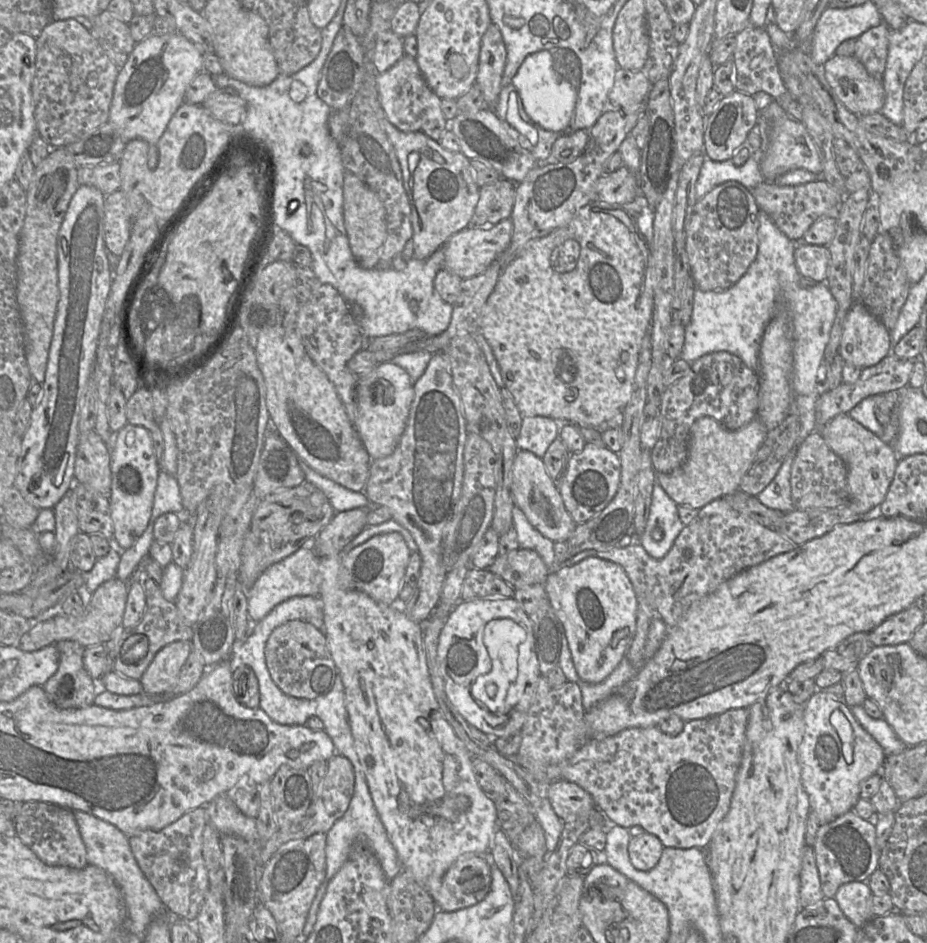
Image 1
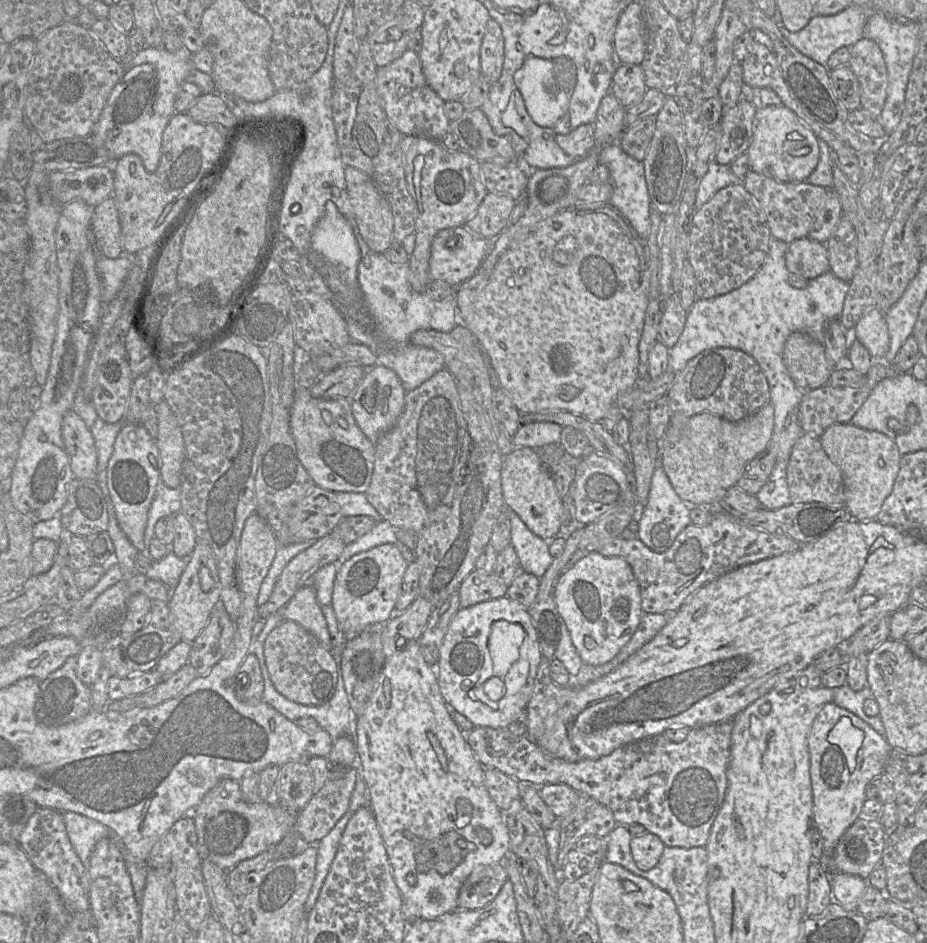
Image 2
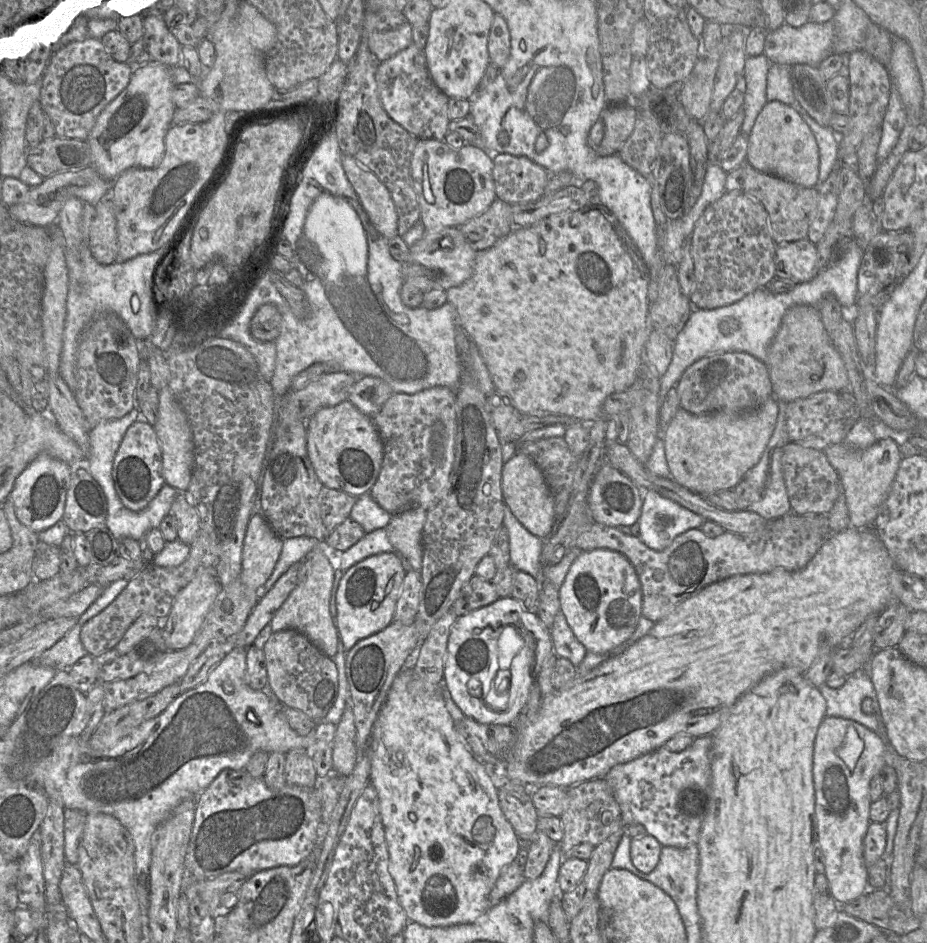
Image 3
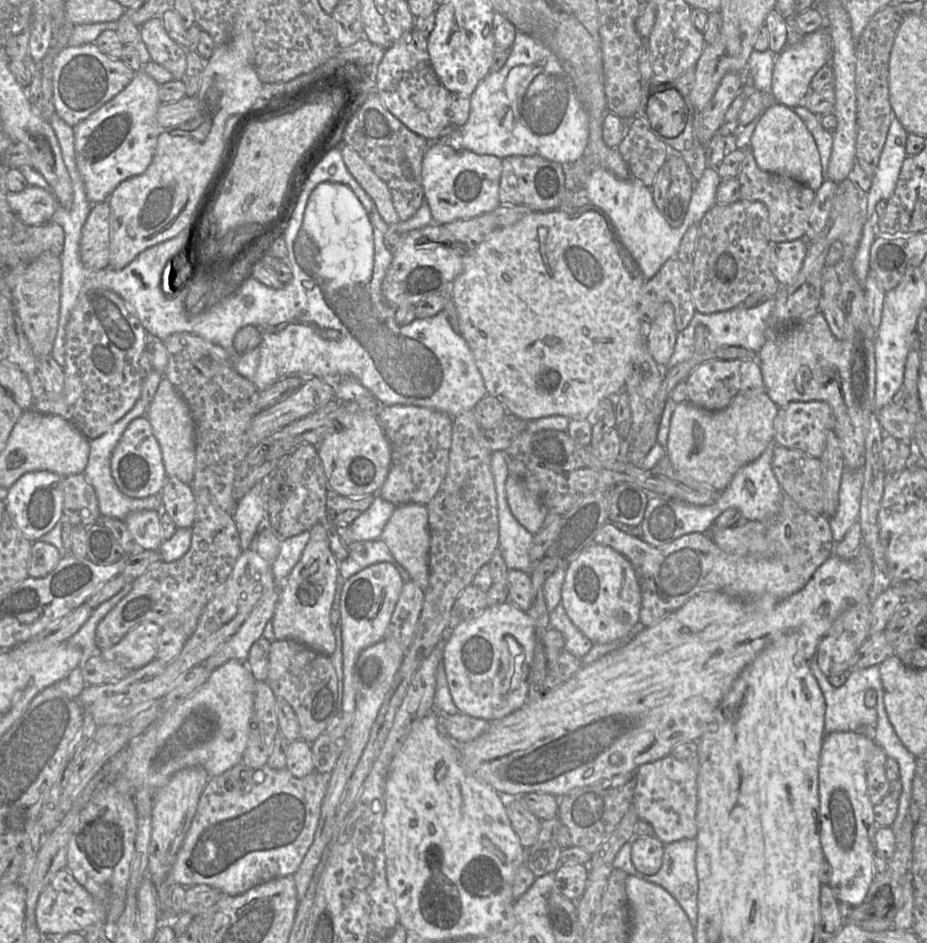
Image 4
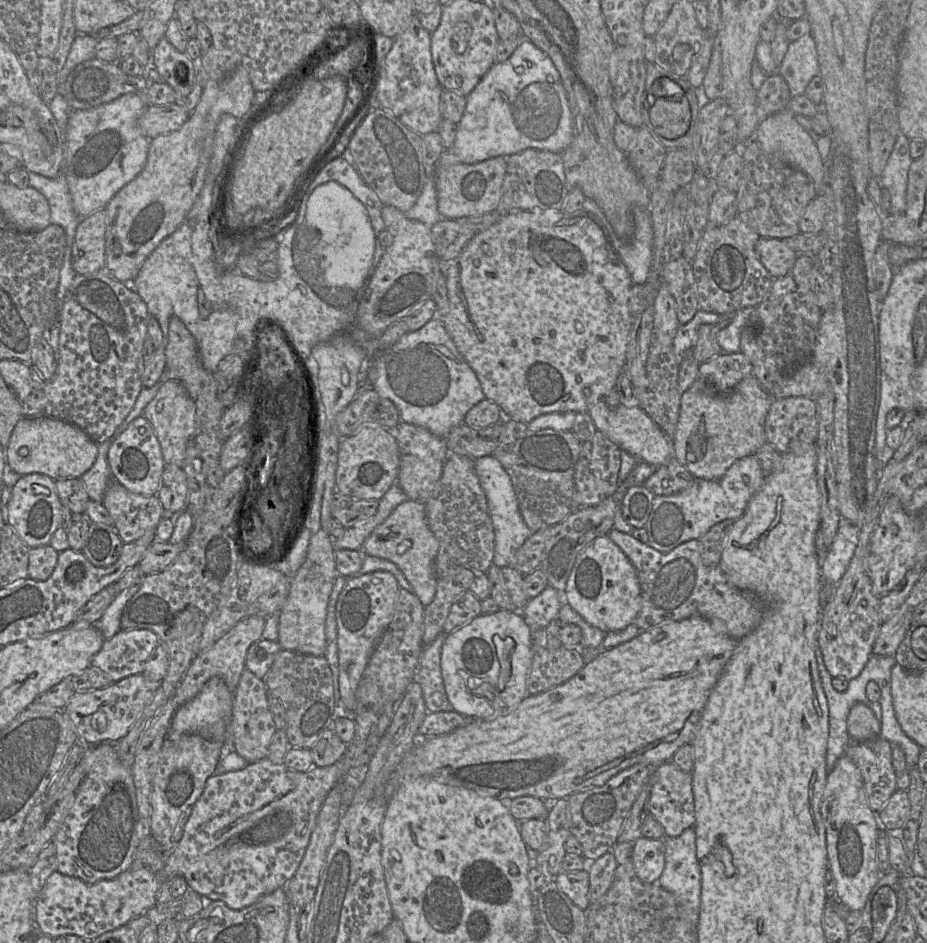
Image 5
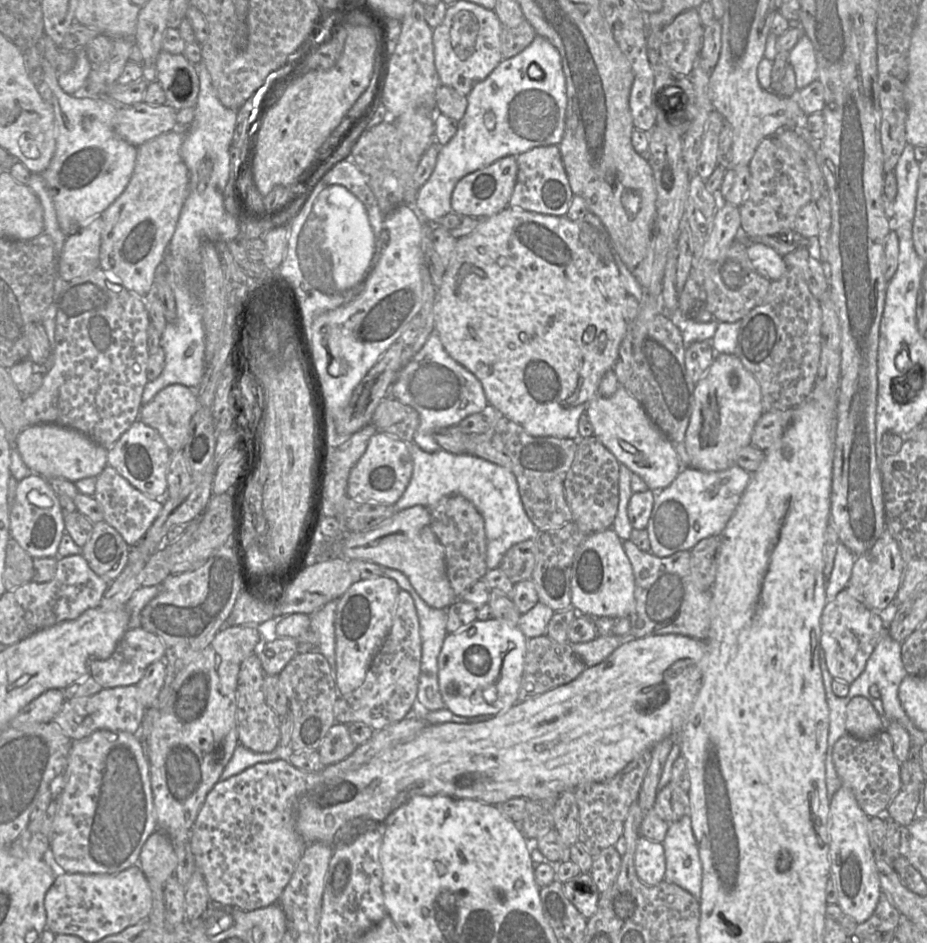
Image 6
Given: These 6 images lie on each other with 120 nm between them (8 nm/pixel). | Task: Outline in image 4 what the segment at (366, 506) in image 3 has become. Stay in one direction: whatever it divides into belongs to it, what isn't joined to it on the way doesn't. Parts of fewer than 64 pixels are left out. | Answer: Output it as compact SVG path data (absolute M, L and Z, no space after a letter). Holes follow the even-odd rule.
M378 494L373 495L374 500L369 508L350 524L353 541L380 539L384 526L396 508Z

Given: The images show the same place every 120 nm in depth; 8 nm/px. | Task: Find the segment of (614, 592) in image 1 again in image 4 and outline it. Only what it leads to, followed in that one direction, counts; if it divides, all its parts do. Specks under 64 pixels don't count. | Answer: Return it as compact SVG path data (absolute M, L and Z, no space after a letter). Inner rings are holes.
M589 545L567 568L561 604L573 624L594 644L627 635L639 622L641 602L641 588L633 566L610 546Z

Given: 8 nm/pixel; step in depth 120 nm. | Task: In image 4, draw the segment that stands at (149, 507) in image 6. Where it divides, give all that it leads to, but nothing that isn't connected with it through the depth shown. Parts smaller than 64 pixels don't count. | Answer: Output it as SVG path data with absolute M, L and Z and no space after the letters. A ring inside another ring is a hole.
M162 511L131 512L124 522L138 549L158 551L163 535L160 524Z

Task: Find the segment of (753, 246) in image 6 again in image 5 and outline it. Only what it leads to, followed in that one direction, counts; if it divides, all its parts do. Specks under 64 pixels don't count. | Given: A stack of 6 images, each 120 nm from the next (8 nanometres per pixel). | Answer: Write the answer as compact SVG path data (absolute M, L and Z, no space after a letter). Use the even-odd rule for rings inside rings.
M760 238L755 250L761 263L775 279L789 274L799 256L783 239Z

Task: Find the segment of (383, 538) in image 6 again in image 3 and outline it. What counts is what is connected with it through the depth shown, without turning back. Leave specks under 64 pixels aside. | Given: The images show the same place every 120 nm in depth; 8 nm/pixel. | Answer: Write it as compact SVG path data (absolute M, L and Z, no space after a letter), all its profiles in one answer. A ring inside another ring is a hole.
M411 509L392 515L386 527L387 536L398 552L415 571L421 570L423 558L422 532L427 511Z

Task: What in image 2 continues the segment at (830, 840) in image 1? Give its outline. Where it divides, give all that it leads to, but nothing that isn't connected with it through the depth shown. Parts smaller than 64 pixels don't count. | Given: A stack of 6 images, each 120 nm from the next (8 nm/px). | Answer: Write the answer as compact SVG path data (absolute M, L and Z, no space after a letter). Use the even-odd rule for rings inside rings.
M857 818L839 839L833 852L833 868L867 879L880 864L885 831L879 820Z

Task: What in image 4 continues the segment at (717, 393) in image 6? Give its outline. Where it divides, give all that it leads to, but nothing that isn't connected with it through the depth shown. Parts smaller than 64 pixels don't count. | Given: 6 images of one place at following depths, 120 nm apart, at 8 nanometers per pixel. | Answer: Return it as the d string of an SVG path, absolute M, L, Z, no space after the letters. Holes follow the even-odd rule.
M764 388L739 392L730 405L723 410L707 411L688 400L674 406L665 452L672 465L696 482L704 483L717 491L725 490L737 471L756 460L773 442L773 422L779 407L770 400Z

